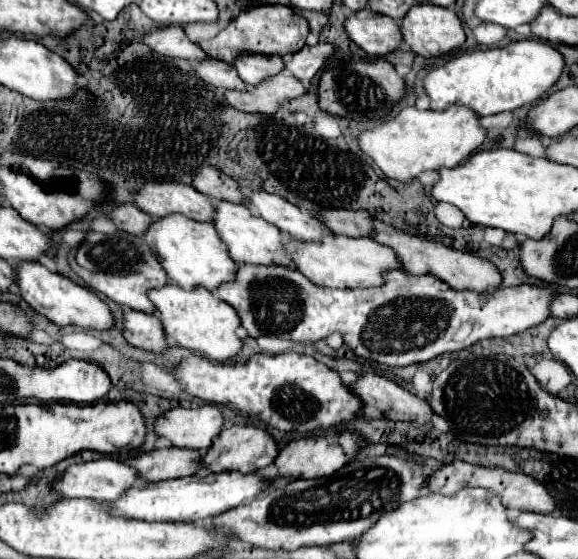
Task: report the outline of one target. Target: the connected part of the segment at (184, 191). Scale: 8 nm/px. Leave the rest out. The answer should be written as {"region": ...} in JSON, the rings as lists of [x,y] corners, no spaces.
{"region":[[[145,183],[133,193],[133,205],[151,215],[153,219],[167,213],[181,213],[195,221],[209,221],[215,205],[209,197],[183,183]]]}

